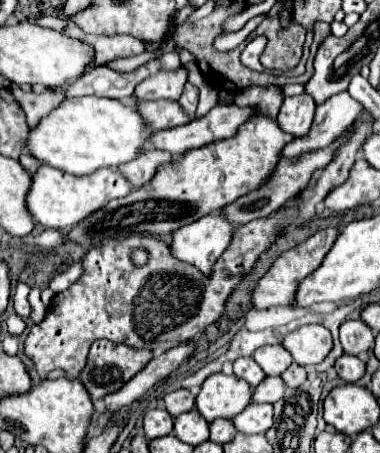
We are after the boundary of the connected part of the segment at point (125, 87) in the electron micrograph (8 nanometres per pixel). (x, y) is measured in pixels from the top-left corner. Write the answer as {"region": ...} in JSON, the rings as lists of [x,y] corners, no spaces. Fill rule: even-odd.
{"region":[[[166,59],[164,63],[160,63],[160,61],[158,63],[156,61],[146,61],[144,65],[140,65],[134,71],[128,71],[128,73],[114,71],[110,67],[94,67],[86,75],[82,75],[76,83],[66,87],[64,99],[68,99],[68,97],[82,97],[82,95],[124,99],[124,97],[130,97],[134,93],[134,87],[142,79],[158,73],[158,69],[162,69],[162,67],[176,69],[178,61],[180,59]]]}

